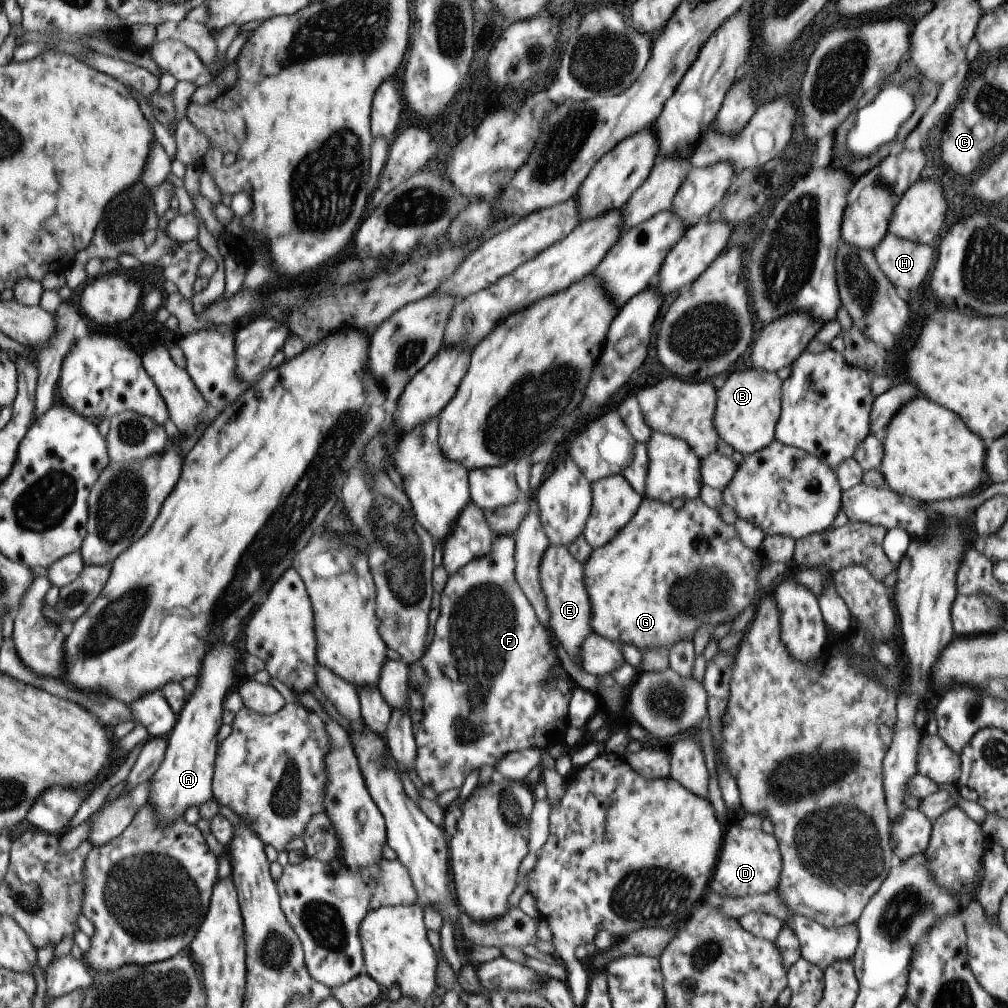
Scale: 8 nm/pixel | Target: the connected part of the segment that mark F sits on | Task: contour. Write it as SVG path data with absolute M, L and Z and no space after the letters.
M495 535L492 538L490 549L488 550L488 553L485 553L483 556L480 556L479 558L471 559L467 564L464 564L461 566L461 568L458 568L453 576L448 576L446 579L446 583L440 592L440 609L439 614L436 619L436 622L434 624L433 628L433 638L431 640L431 643L429 644L429 647L427 650L423 653L423 658L418 658L417 661L414 663L411 663L407 665L407 686L408 686L408 705L407 713L410 716L410 721L412 724L412 733L414 736L414 743L415 743L415 758L414 758L414 764L412 768L416 771L417 776L419 777L419 780L421 780L423 786L429 786L435 794L441 794L444 790L460 790L461 784L463 784L463 780L465 780L465 776L471 772L473 769L478 769L483 765L490 766L491 768L494 768L494 764L501 758L504 754L507 754L508 752L513 752L514 750L521 750L524 748L538 748L538 749L549 749L551 746L557 746L557 744L563 745L565 740L565 734L566 730L569 727L568 724L568 702L570 699L570 688L567 687L565 682L561 681L561 679L554 679L553 681L549 678L549 667L551 665L561 665L558 662L558 659L556 658L556 652L554 651L554 647L550 644L550 638L549 631L547 631L547 628L543 627L542 624L537 620L537 617L535 616L533 607L531 604L529 604L529 601L525 598L525 595L521 592L521 589L519 588L519 585L517 584L517 581L515 580L514 575L514 538L511 535Z

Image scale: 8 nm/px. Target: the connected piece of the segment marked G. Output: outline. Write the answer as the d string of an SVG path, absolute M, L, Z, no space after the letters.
M698 496L693 499L684 499L683 505L677 510L673 509L669 503L643 498L629 522L609 542L592 549L585 564L582 564L583 584L590 600L590 630L605 640L633 645L638 652L652 646L664 646L668 650L668 646L674 645L675 641L681 639L691 641L695 628L700 624L710 623L715 627L719 622L732 621L743 608L749 606L749 602L753 600L757 592L755 579L763 565L762 562L763 558L758 550L753 551L745 547L739 541L733 525L725 523L721 515L715 509L706 507Z

